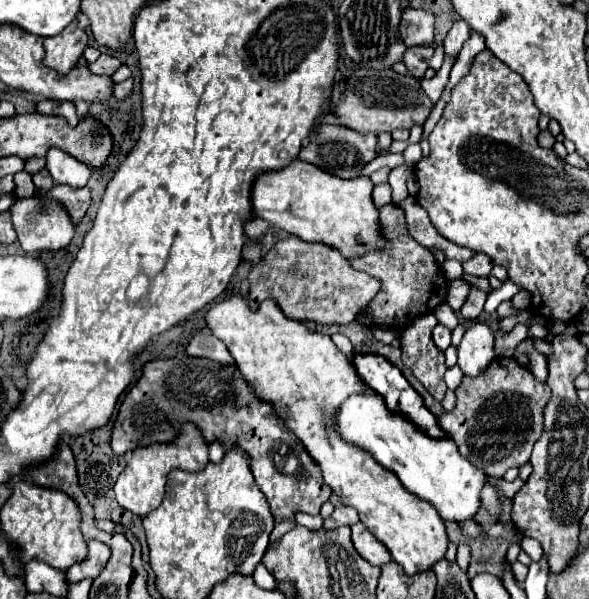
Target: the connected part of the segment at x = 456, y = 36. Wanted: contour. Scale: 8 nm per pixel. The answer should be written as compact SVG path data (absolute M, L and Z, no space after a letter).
M464 20L456 22L456 24L452 26L452 30L448 32L446 40L444 40L446 56L452 58L452 60L456 60L456 58L458 58L458 52L460 52L460 48L462 48L462 44L466 42L468 36L470 36L470 28L468 28L468 24L466 24Z

